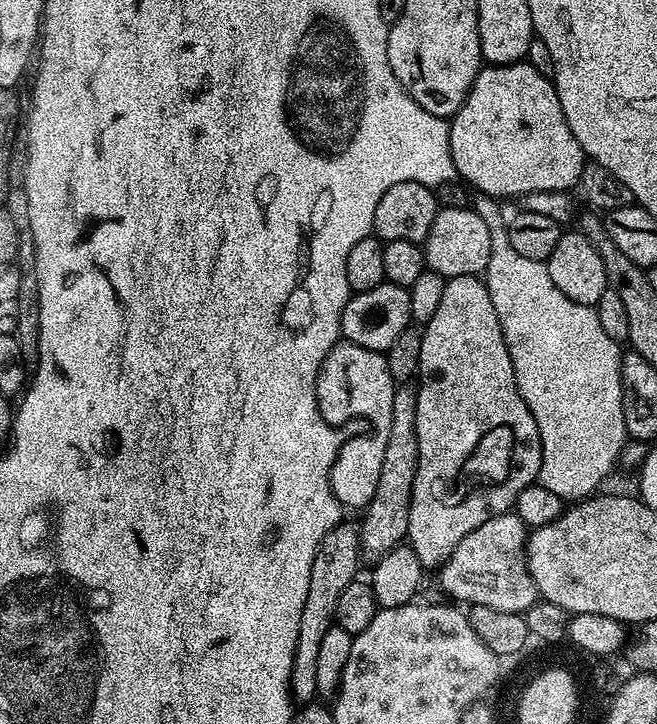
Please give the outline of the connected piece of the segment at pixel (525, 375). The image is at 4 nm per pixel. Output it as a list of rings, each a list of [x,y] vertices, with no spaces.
[[[484,198],[481,201],[478,208],[490,230],[490,262],[483,270],[482,279],[488,288],[490,302],[494,302],[494,314],[498,314],[504,341],[510,350],[510,358],[514,362],[516,385],[526,402],[526,406],[530,406],[530,414],[534,414],[538,434],[542,438],[542,466],[540,467],[538,483],[546,490],[550,490],[550,494],[558,494],[558,498],[562,501],[579,502],[591,497],[599,489],[596,487],[615,470],[616,464],[618,468],[624,454],[624,445],[629,443],[630,440],[626,430],[626,418],[624,417],[624,375],[622,374],[624,352],[622,351],[622,344],[621,341],[610,338],[610,334],[606,334],[606,330],[602,330],[602,322],[598,322],[595,307],[586,304],[575,304],[573,300],[566,298],[566,294],[562,294],[562,290],[558,290],[558,286],[554,286],[554,282],[550,278],[550,270],[545,261],[522,258],[522,254],[518,254],[518,250],[514,250],[514,246],[510,246],[506,216],[496,212],[497,201],[492,198]]]

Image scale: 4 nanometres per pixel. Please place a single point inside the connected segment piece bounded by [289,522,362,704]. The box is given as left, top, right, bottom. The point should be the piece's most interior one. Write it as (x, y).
(338, 559)

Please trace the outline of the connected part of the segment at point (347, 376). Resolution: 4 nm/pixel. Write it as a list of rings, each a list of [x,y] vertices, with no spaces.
[[[337,342],[322,362],[316,379],[316,404],[320,407],[324,421],[333,426],[341,426],[340,424],[346,423],[347,420],[365,416],[376,431],[376,441],[366,445],[364,452],[339,452],[328,476],[332,483],[332,493],[340,499],[345,509],[367,508],[374,498],[374,490],[378,490],[378,474],[382,470],[384,444],[390,434],[397,387],[397,381],[393,380],[390,374],[387,355],[383,352],[366,350],[357,344]]]

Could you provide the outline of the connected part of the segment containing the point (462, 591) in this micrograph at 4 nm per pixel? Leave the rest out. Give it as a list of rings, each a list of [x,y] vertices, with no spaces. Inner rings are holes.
[[[516,514],[492,516],[478,530],[470,530],[439,569],[440,588],[453,601],[465,600],[468,606],[481,604],[507,612],[528,611],[538,593],[528,572],[526,545],[529,529]]]

